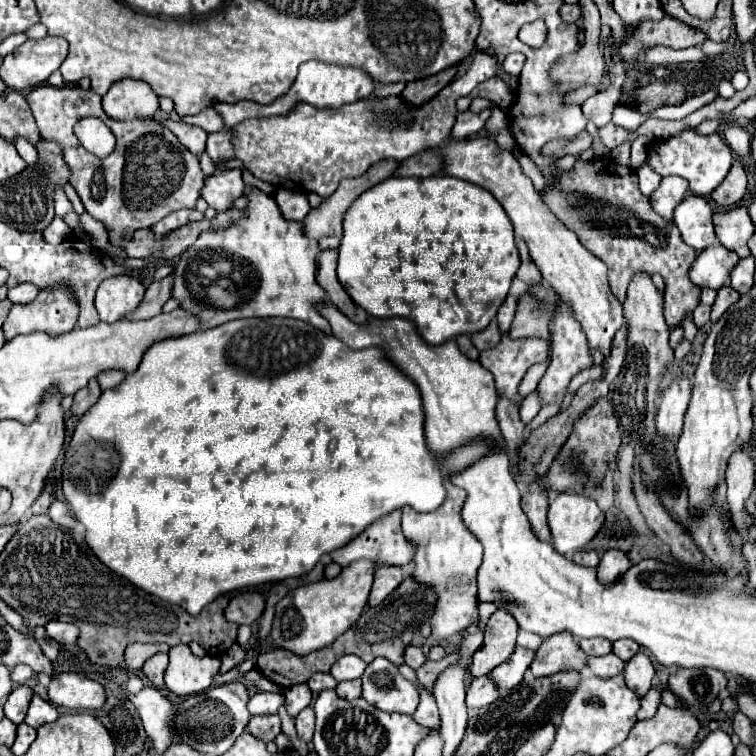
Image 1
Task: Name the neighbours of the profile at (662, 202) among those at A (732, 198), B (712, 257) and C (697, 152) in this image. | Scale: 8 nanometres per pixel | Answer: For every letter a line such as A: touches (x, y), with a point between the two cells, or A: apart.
A: apart
B: apart
C: touches (679, 178)

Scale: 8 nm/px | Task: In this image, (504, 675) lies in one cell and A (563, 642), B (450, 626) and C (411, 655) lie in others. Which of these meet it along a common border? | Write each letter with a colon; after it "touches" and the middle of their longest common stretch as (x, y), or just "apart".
A: touches (532, 660)
B: apart
C: apart

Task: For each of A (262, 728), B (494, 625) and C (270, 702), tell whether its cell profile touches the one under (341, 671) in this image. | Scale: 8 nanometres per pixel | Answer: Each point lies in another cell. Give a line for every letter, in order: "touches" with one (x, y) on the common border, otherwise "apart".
A: apart
B: apart
C: apart

